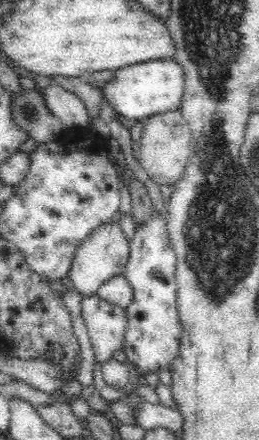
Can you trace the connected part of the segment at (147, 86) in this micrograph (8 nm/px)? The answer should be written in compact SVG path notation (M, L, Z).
M151 60L115 70L113 79L102 87L102 95L117 113L127 119L143 119L180 109L186 84L182 65L173 60Z

